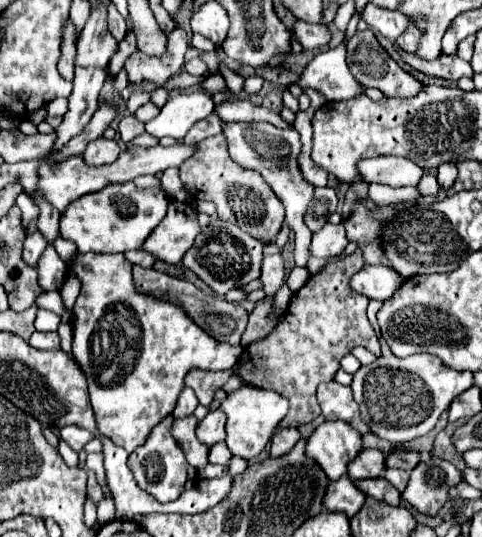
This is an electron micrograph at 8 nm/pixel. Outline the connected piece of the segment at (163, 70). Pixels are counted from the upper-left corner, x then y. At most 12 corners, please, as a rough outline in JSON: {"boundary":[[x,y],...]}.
{"boundary":[[184,29],[168,35],[164,57],[136,51],[124,67],[132,81],[156,87],[182,71],[188,39]]}

